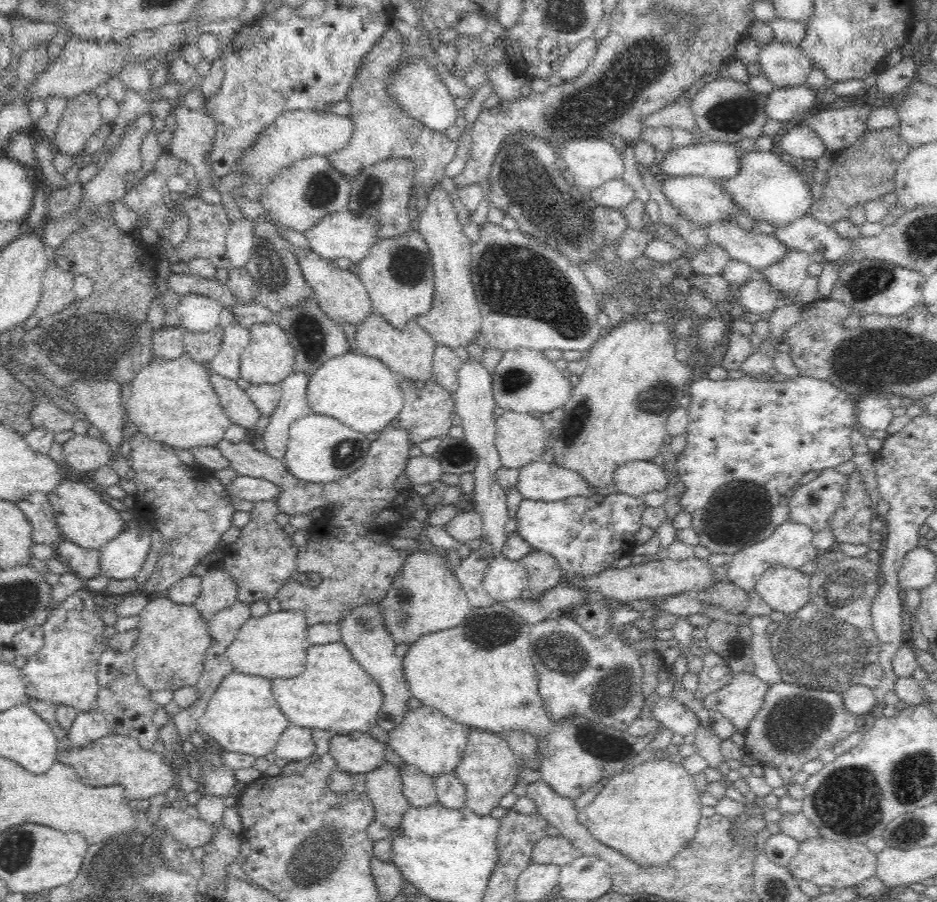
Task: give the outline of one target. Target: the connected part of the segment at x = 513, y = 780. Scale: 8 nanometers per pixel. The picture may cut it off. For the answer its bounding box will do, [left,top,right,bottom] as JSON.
[455,729,521,816]

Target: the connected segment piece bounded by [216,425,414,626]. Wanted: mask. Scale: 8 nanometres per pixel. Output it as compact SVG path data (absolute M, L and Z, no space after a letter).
M388 425L381 430L378 438L371 442L368 452L365 456L365 463L360 469L350 473L347 477L331 483L306 483L299 481L292 476L285 467L282 459L272 458L266 454L265 450L254 447L253 444L245 441L239 443L230 443L223 439L219 442L217 449L229 460L232 469L238 475L248 475L254 478L263 478L280 486L280 494L276 498L279 512L296 516L316 510L320 508L323 518L317 520L309 529L309 539L307 543L298 548L298 556L295 564L295 572L306 574L319 574L322 581L317 586L304 586L302 582L296 581L292 577L286 581L286 584L276 593L276 598L280 601L282 611L302 611L305 614L308 626L314 626L320 623L337 624L346 614L353 610L354 607L368 606L374 603L380 604L385 598L387 590L396 578L399 570L402 568L404 561L408 558L410 552L397 551L391 547L388 538L378 542L378 538L374 538L375 532L386 531L393 535L393 525L379 527L376 523L369 523L372 516L380 514L386 508L393 508L390 502L397 496L398 491L394 489L394 480L398 476L403 476L406 463L410 458L410 448L414 446L410 440L406 430L394 428Z

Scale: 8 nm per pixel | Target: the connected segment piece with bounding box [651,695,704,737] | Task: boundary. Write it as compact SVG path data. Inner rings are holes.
M658 695L651 708L651 716L659 724L672 730L673 734L680 734L683 737L688 734L695 734L695 730L704 723L703 718L699 718L672 696L668 698Z

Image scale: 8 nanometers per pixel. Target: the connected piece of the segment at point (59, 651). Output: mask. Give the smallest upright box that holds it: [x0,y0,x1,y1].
[21,588,107,711]

